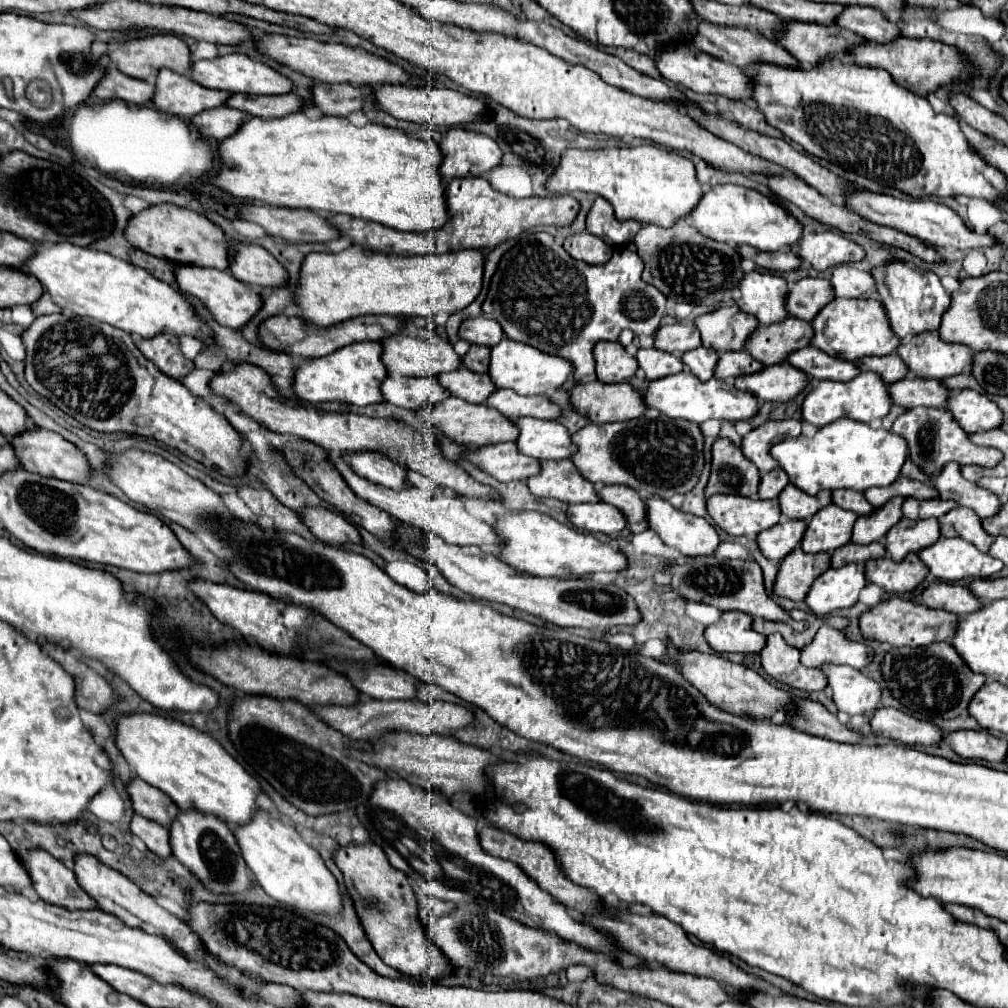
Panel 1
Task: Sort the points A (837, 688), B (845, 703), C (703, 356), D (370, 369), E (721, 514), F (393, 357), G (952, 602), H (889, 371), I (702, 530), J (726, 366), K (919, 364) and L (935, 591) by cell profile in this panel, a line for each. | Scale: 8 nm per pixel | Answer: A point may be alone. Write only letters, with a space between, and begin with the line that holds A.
A B
C
D
E
F
G L
H
I
J
K

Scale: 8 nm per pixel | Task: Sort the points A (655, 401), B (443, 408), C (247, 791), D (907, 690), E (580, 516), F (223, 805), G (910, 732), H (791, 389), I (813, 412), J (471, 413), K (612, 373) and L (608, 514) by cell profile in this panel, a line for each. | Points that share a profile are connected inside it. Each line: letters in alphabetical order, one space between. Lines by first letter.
A
B J
C F
D
E L
G
H
I
K

